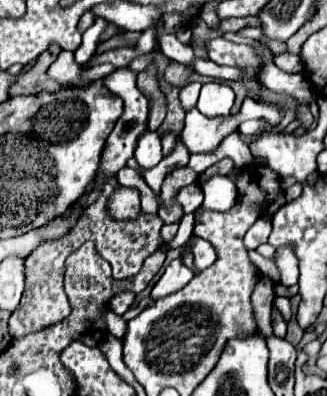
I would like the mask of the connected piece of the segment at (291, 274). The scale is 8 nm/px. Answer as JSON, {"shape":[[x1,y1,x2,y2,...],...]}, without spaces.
{"shape":[[283,245,277,249,275,257,273,257,279,273,281,273,281,283,285,287,297,285,299,279,299,261,295,259,295,249,291,245]]}

